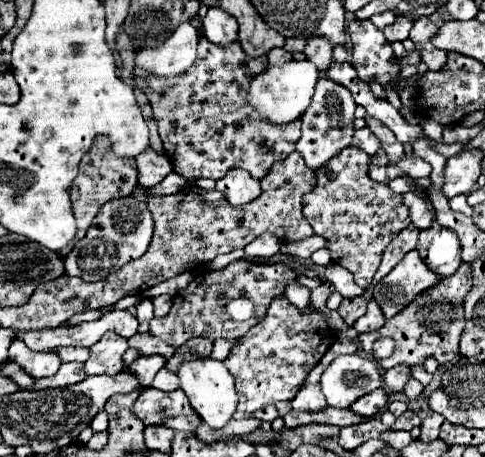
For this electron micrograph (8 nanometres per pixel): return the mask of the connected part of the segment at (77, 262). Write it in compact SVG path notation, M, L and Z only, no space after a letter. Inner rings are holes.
M119 197L113 201L107 201L99 215L93 219L91 227L87 229L87 235L77 241L69 257L65 259L65 273L73 277L81 277L85 281L99 281L107 275L119 271L127 261L133 261L141 257L153 235L153 219L147 211L145 201L137 201L135 197Z

